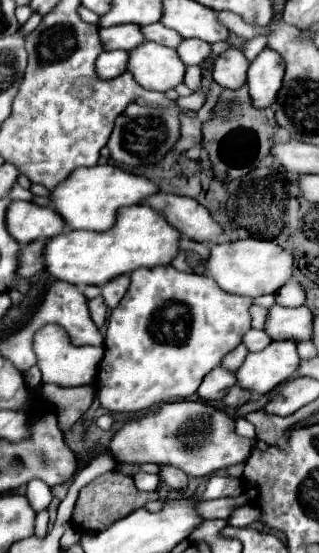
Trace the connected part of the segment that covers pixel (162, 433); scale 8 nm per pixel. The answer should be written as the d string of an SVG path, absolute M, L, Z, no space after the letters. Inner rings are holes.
M200 401L166 403L158 413L126 423L112 439L112 453L118 463L168 463L192 477L206 477L228 465L244 463L250 457L252 441L234 433L234 421Z

